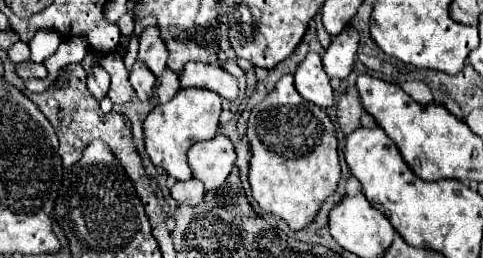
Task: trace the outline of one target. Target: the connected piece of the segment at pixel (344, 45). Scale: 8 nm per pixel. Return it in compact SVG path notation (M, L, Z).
M346 26L338 36L332 38L322 58L324 70L330 78L340 78L340 80L348 78L348 74L354 68L354 56L358 50L358 42L360 42L360 36L354 26Z

